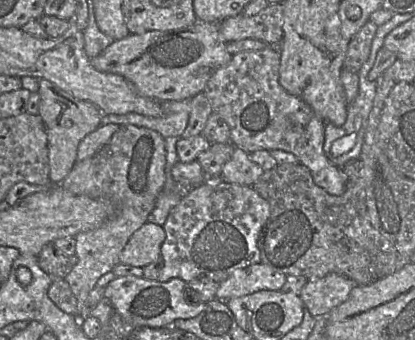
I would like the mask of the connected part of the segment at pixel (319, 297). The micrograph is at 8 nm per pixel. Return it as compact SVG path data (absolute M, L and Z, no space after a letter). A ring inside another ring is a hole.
M338 273L309 280L302 288L300 297L312 316L328 315L334 308L345 302L356 282Z

